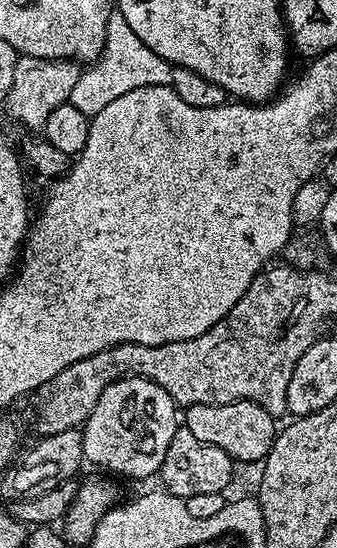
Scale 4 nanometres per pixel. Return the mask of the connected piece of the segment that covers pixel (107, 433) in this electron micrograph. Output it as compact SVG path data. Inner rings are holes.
M126 374L105 386L95 409L84 421L81 440L85 463L106 467L114 471L109 472L114 476L126 475L129 479L156 476L178 426L179 408L173 398L141 374Z

